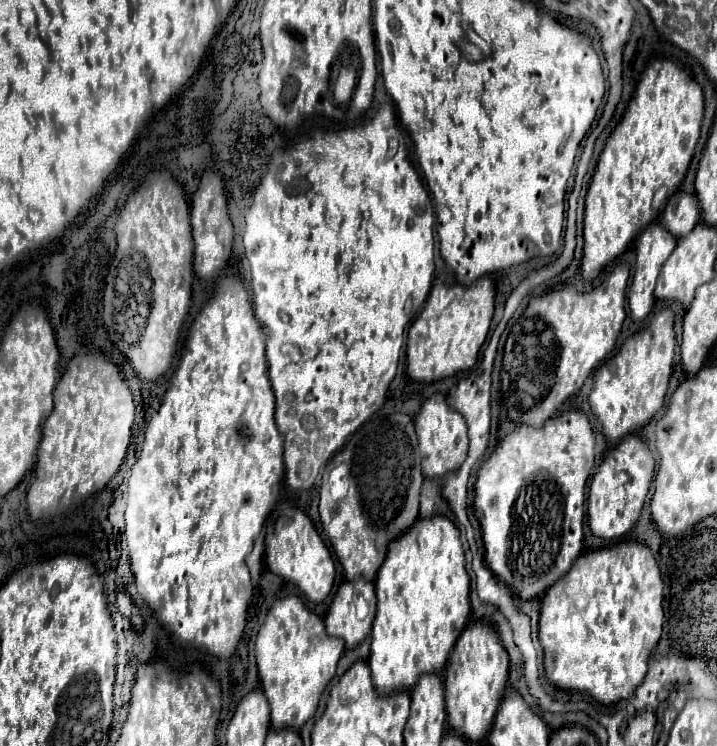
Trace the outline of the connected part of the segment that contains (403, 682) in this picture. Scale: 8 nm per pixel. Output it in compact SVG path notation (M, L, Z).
M444 516L418 518L410 532L402 532L398 540L390 542L374 586L378 606L376 620L372 624L372 648L368 658L374 688L382 694L410 690L422 674L440 672L444 668L456 638L464 630L470 616L470 578L464 568L464 550L458 528Z

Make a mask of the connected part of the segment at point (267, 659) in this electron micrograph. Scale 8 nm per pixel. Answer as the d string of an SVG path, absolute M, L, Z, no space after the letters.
M286 596L270 606L254 652L260 684L270 704L272 728L300 730L314 716L322 690L336 674L336 664L344 652L342 640L326 636L322 618L310 612L298 596Z

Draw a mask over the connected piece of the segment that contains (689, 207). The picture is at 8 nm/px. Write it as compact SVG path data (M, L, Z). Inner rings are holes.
M676 192L668 198L668 204L662 212L662 224L676 238L686 236L700 220L700 208L694 194Z

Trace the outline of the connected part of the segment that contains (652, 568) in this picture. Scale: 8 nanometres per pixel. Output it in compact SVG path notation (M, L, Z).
M626 540L620 542L612 548L600 548L600 550L590 550L578 556L578 560L572 564L570 572L566 576L562 576L560 580L556 580L544 594L542 598L542 608L540 608L540 644L544 648L544 668L546 668L546 678L566 690L584 690L590 696L594 696L598 702L610 704L610 702L618 702L618 700L626 700L634 694L636 686L644 680L646 676L646 668L648 668L648 656L652 652L652 648L658 644L660 634L662 634L662 624L664 624L664 610L662 610L662 576L660 576L660 568L650 552L650 548L642 542L636 540Z

